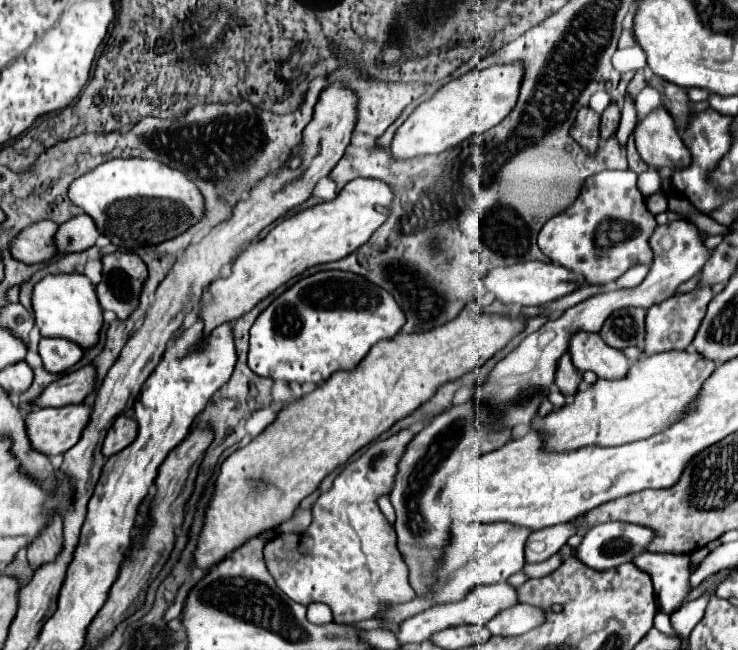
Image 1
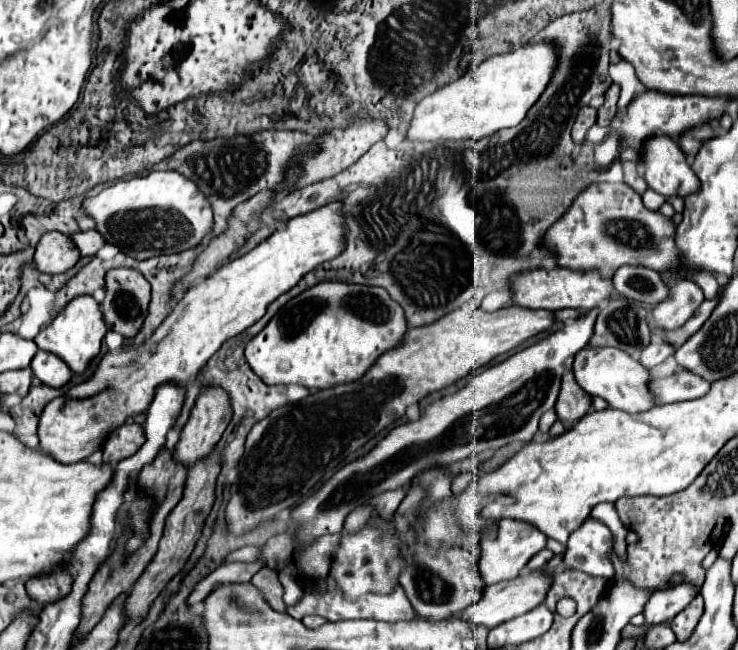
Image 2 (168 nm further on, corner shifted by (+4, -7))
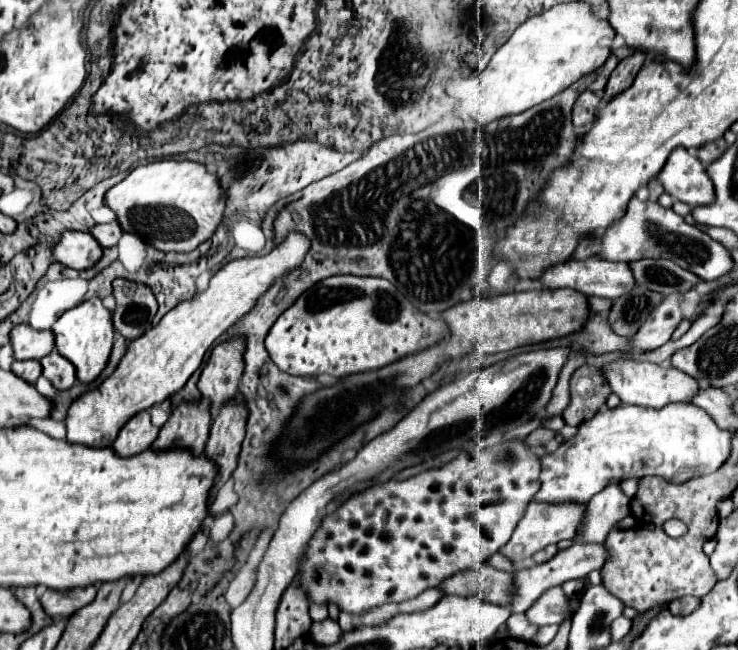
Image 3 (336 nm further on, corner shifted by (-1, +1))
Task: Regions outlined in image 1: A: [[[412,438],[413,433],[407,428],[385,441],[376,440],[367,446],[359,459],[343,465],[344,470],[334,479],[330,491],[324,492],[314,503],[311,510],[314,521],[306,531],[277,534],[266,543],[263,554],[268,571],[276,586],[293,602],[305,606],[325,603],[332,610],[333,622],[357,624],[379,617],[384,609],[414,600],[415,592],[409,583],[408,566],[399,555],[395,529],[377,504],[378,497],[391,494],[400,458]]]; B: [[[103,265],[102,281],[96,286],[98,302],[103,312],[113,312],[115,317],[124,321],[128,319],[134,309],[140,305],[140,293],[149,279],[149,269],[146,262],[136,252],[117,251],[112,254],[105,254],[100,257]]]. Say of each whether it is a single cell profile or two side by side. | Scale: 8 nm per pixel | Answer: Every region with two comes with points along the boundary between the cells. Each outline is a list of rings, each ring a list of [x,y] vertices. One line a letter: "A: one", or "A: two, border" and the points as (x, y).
A: one
B: one

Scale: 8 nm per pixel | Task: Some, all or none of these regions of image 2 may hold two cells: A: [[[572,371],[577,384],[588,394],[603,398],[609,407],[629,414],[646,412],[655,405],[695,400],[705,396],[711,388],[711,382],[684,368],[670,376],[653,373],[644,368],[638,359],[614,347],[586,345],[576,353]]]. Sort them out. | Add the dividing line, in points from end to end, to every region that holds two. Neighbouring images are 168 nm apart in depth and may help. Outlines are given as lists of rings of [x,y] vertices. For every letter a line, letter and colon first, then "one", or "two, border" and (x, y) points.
A: two, border (653, 373), (647, 379), (646, 387), (654, 405)

